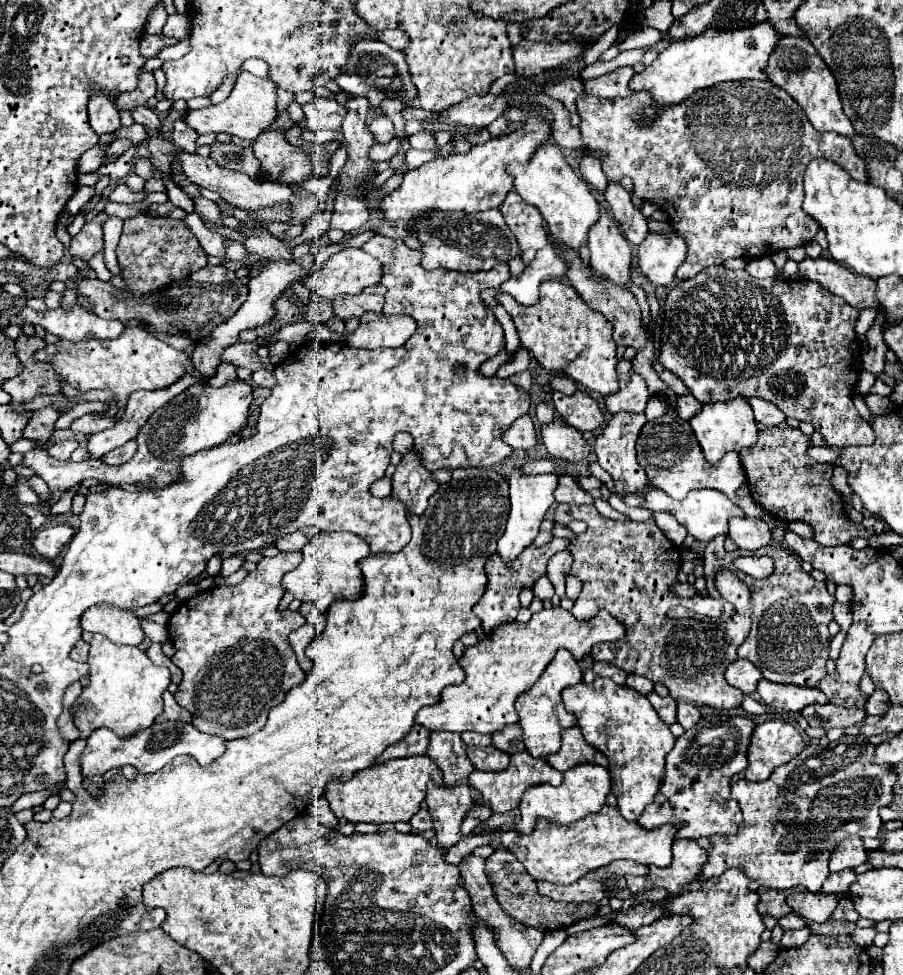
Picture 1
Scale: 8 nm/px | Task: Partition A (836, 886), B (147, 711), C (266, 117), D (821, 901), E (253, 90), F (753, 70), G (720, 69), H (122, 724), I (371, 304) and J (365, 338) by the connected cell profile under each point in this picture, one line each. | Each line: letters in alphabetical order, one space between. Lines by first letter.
A
B H
C E
D
F G
I
J

